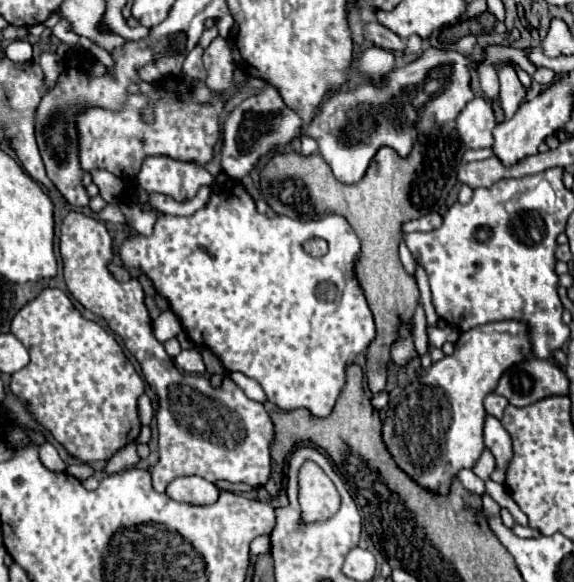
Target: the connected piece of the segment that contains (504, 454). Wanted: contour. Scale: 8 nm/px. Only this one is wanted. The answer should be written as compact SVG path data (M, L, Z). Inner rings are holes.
M490 415L486 417L486 423L484 423L484 443L486 443L486 449L490 449L490 453L496 459L496 469L490 477L496 483L506 483L506 469L512 459L512 441L508 431L502 427L502 423Z

